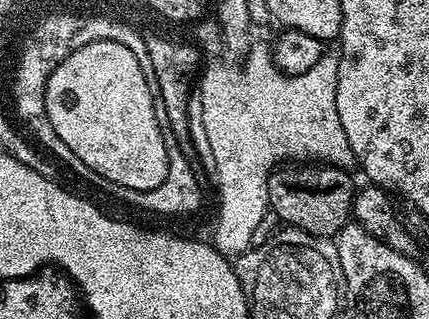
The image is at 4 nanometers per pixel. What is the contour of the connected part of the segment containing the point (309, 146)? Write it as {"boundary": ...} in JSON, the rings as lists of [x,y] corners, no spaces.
{"boundary":[[[255,43],[253,47],[245,53],[242,65],[238,64],[210,64],[205,65],[204,71],[200,76],[200,83],[196,88],[196,96],[202,99],[202,132],[206,135],[206,144],[210,147],[209,159],[212,161],[212,172],[218,175],[218,221],[214,224],[214,237],[212,243],[215,250],[222,253],[227,258],[237,258],[243,252],[249,252],[252,247],[250,241],[250,168],[255,168],[263,174],[269,173],[275,166],[285,165],[287,162],[321,162],[326,166],[336,168],[345,168],[347,170],[355,167],[356,161],[352,154],[352,146],[348,146],[348,137],[344,134],[344,126],[340,126],[340,114],[336,114],[336,86],[338,85],[338,62],[337,59],[330,54],[323,54],[320,62],[316,62],[316,66],[312,66],[312,70],[308,70],[299,76],[289,76],[288,73],[278,69],[278,63],[274,61],[273,51],[269,47],[266,48],[262,44]]]}

